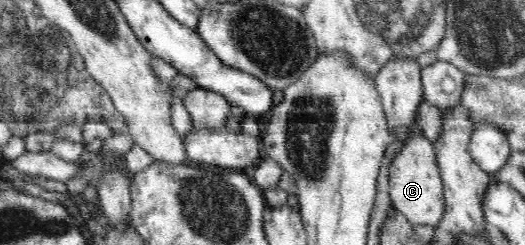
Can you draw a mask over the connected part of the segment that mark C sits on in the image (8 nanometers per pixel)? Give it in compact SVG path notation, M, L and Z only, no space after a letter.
M407 134L389 166L389 195L392 207L401 212L409 223L437 225L445 213L443 180L436 162L434 142L420 134Z

